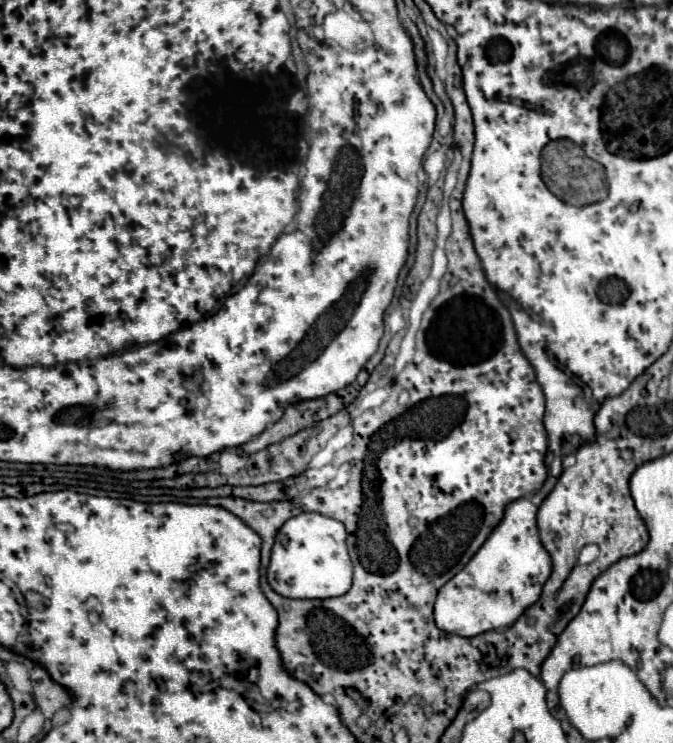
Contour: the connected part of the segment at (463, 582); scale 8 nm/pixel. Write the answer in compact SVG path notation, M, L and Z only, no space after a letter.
M548 478L536 494L510 502L502 522L488 536L484 546L452 580L438 590L434 620L440 630L472 638L488 630L512 626L516 618L520 618L520 614L524 614L524 610L540 598L542 586L552 572L552 560L540 544L536 512L550 490L552 482Z

